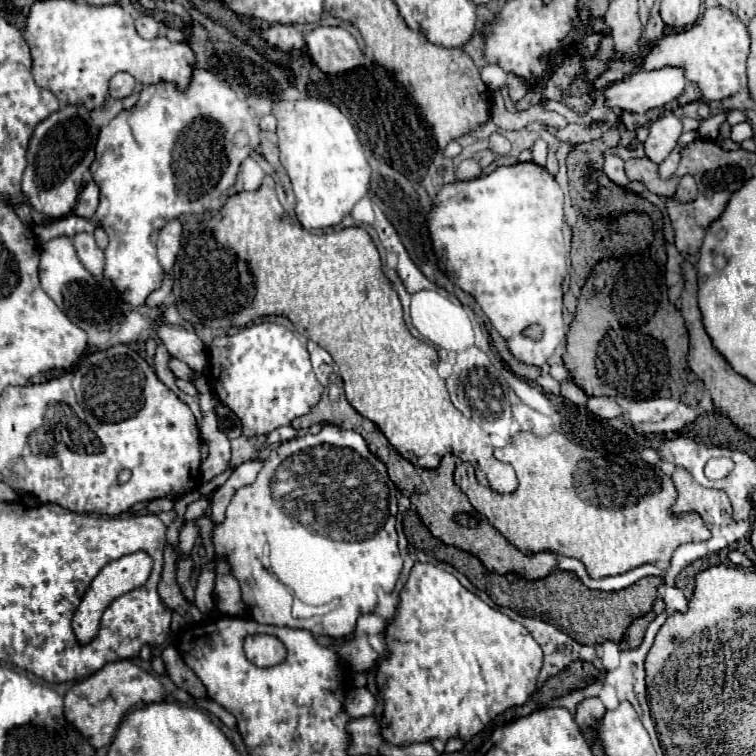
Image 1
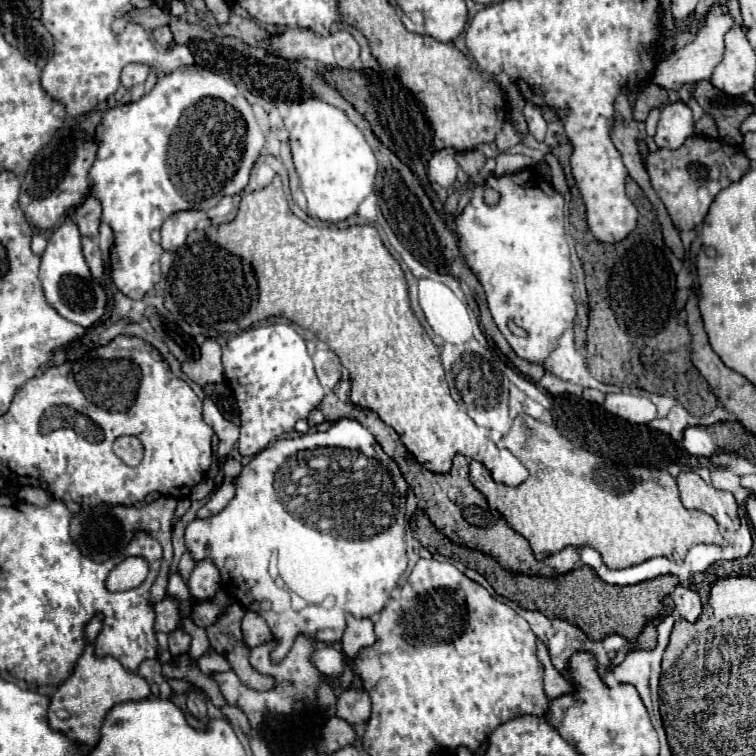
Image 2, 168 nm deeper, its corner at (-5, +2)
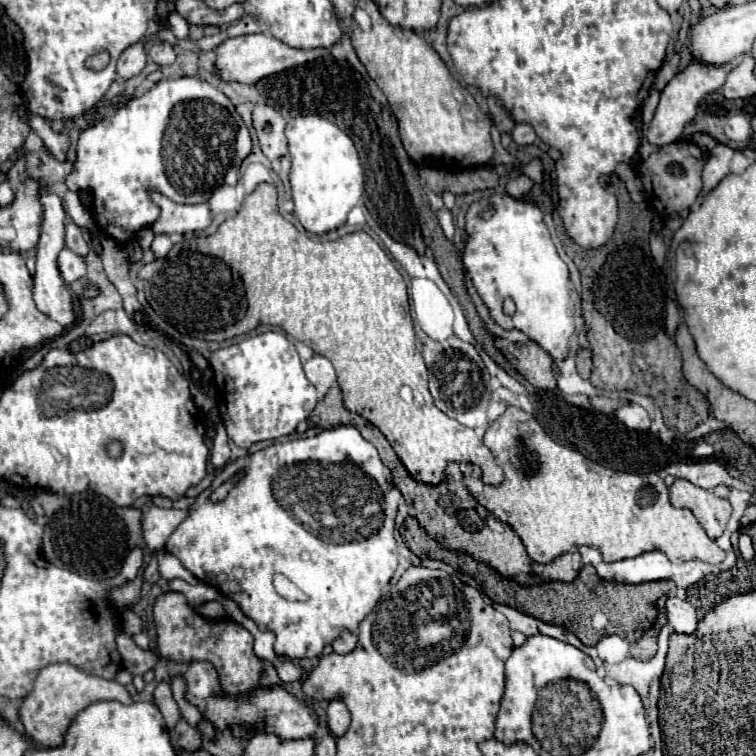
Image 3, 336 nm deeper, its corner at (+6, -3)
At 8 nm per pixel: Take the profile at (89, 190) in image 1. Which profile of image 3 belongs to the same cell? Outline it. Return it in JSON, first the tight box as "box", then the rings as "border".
{"box":[65,221,89,257],"border":[[[67,221],[65,229],[67,229],[65,245],[67,245],[71,251],[75,251],[77,255],[85,257],[85,255],[87,255],[87,251],[89,251],[89,247],[87,247],[87,243],[85,243],[85,239],[83,239],[81,229],[79,229],[79,227],[77,227],[73,221]]]}

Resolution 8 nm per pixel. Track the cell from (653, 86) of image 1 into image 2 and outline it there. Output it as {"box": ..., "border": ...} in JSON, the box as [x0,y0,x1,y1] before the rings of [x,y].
{"box":[654,2,734,90],"border":[[[720,2],[712,4],[706,12],[706,18],[698,30],[698,34],[694,36],[692,42],[688,42],[684,48],[676,50],[670,58],[662,60],[656,66],[656,74],[654,74],[654,84],[666,88],[666,90],[678,90],[682,84],[696,84],[700,80],[708,80],[714,72],[714,68],[722,62],[724,56],[724,36],[726,32],[734,26],[734,16],[728,12],[728,8]]]}

